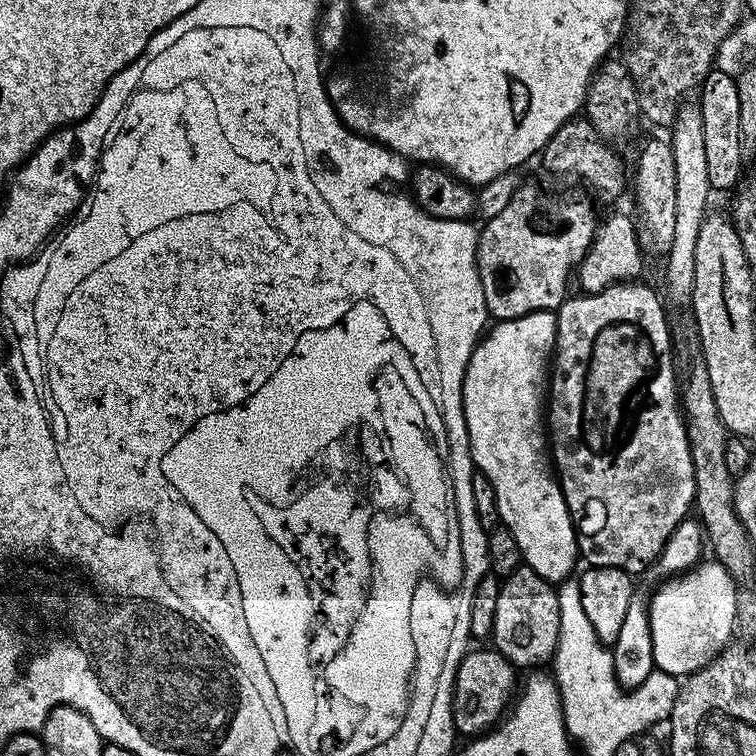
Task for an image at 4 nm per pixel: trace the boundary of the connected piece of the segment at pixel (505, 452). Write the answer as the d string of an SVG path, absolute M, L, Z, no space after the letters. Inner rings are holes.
M555 311L531 312L513 320L493 323L477 343L466 366L462 398L473 462L479 472L490 478L490 486L494 486L500 524L514 534L520 559L534 570L534 574L543 580L559 582L573 575L572 567L578 564L578 549L576 531L550 459L550 444L546 439L546 385L550 380L550 361L555 347Z

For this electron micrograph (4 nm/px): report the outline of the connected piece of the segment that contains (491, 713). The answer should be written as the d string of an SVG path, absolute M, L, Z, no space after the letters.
M469 650L464 653L464 657L462 658L462 662L458 665L455 665L454 671L456 673L456 681L454 682L454 690L452 691L452 702L451 702L451 710L452 710L452 725L456 728L457 733L461 737L464 738L475 738L491 729L493 725L497 723L505 715L506 709L513 703L514 693L518 688L518 680L516 684L516 676L518 676L517 669L513 668L511 662L509 662L506 657L498 651L489 650L489 652L475 652L475 650Z

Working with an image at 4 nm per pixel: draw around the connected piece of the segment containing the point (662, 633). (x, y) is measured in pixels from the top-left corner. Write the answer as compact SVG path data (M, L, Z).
M715 560L705 562L665 579L649 599L655 669L677 678L687 678L705 668L731 645L736 634L740 589L724 566Z

